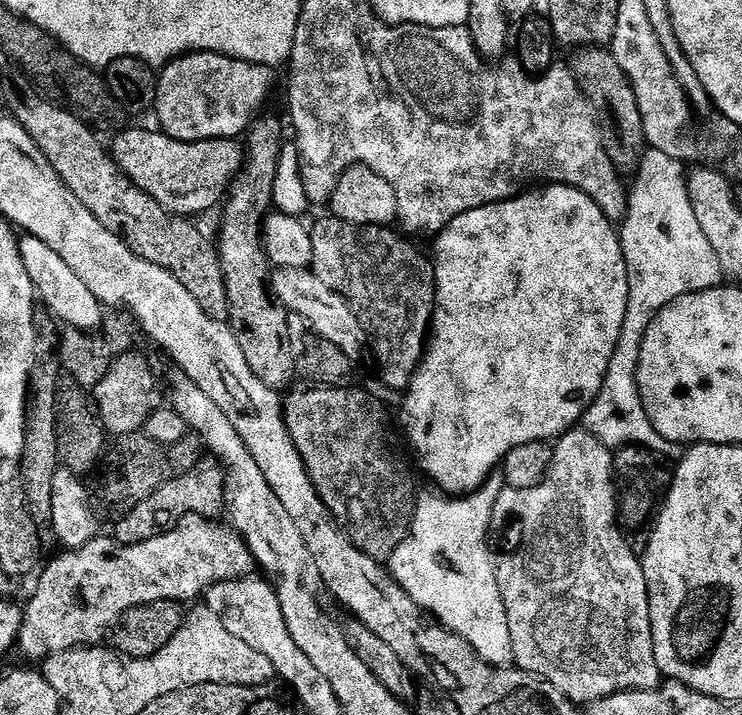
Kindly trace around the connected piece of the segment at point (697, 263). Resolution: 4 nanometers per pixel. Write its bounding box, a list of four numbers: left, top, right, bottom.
[582,147,724,462]

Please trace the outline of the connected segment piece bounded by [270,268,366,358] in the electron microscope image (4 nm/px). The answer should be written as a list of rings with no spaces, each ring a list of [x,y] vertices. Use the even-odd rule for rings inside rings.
[[[276,268],[270,276],[270,287],[279,303],[289,312],[301,316],[313,332],[326,338],[326,342],[334,342],[334,346],[338,346],[342,354],[356,358],[364,344],[366,348],[366,337],[354,310],[350,310],[346,301],[308,268]]]

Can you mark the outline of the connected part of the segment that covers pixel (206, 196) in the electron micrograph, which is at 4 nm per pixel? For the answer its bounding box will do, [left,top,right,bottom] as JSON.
[110,128,246,218]

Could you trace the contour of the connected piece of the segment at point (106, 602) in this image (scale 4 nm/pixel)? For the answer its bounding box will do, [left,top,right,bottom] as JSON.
[19,516,254,662]

